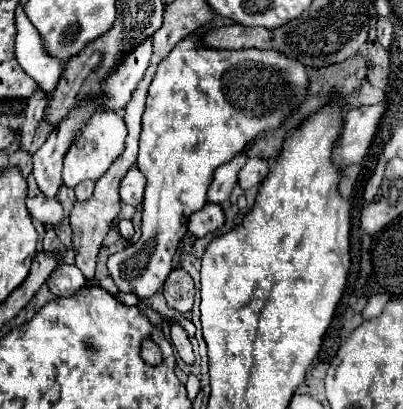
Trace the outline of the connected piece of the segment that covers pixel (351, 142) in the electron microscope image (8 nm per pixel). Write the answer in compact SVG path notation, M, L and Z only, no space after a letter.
M370 105L350 109L344 117L344 131L334 149L334 163L348 167L352 163L362 163L368 155L368 149L378 133L378 125L384 117L386 105Z

